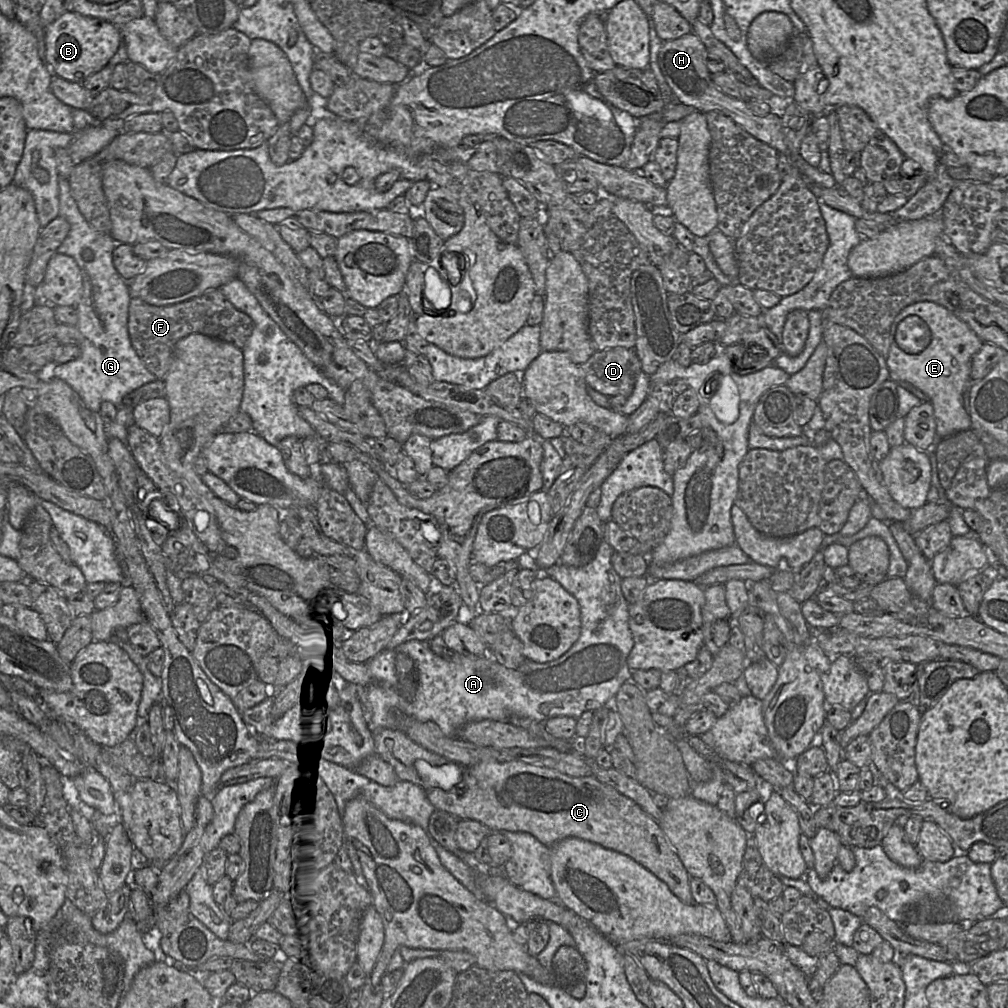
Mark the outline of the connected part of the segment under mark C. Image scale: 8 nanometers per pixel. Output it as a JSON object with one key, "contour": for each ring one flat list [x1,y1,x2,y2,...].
{"contour":[[520,760,499,762,481,761,464,767,463,773,448,789,425,789,428,800,436,810,445,811,460,820,476,820,491,832,526,832,551,848,568,837,581,838,604,848,625,854,664,881,671,892,686,904,696,904,691,894,690,879,685,866,671,846,659,822,646,813,635,801,613,787,601,783,594,775,572,777,554,769,528,764]]}

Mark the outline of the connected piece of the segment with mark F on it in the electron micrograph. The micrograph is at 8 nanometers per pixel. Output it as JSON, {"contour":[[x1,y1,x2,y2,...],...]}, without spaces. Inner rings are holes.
{"contour":[[211,289,189,300,167,306,150,305,131,298,128,311,128,333,131,344,146,368,164,381,175,344,189,334,199,333,242,349,254,329,252,319,237,310,219,289]]}

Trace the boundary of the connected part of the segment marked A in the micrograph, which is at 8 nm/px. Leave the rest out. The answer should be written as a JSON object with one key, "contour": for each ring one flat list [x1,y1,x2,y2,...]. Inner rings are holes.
{"contour":[[604,538,595,558,581,567,557,564,541,569,534,559,534,551,528,551,517,560,520,569,528,568,558,581,579,602,581,613,581,634,575,644,561,657,550,662,535,662,526,659,518,668,507,668,493,657,467,656,450,652,447,656,435,654,429,641,410,640,399,645,395,650,385,649,371,658,367,666,372,682,363,689,359,688,368,728,372,733,380,729,397,729,400,711,413,716,421,722,434,722,449,738,457,738,457,731,466,723,480,720,508,721,519,716,543,722,555,716,570,716,578,719,583,712,595,711,607,704,612,704,622,684,632,680,632,670,627,658,634,647,634,639,629,626,629,603,622,592,622,578,613,567,611,558,615,550],[397,653,411,657,417,667,419,680,415,696,411,702,403,702,398,692,398,678,395,669]]}

